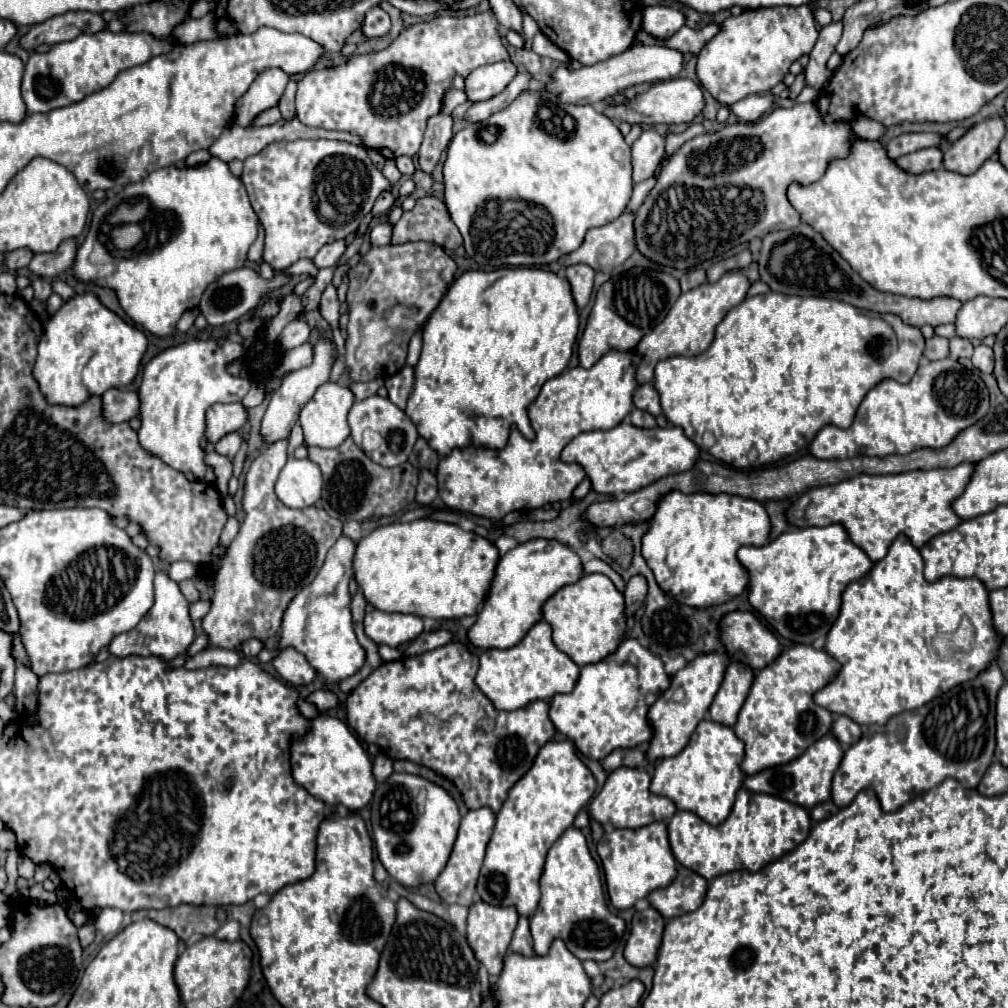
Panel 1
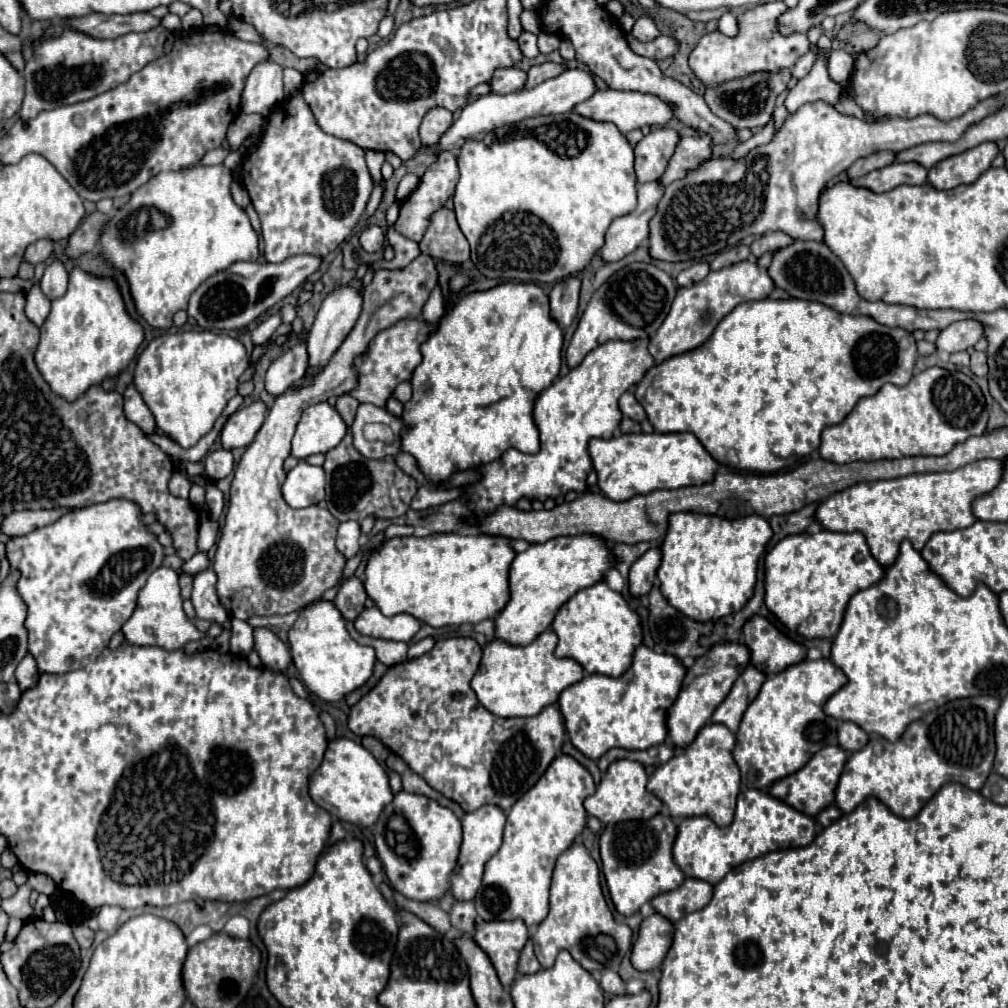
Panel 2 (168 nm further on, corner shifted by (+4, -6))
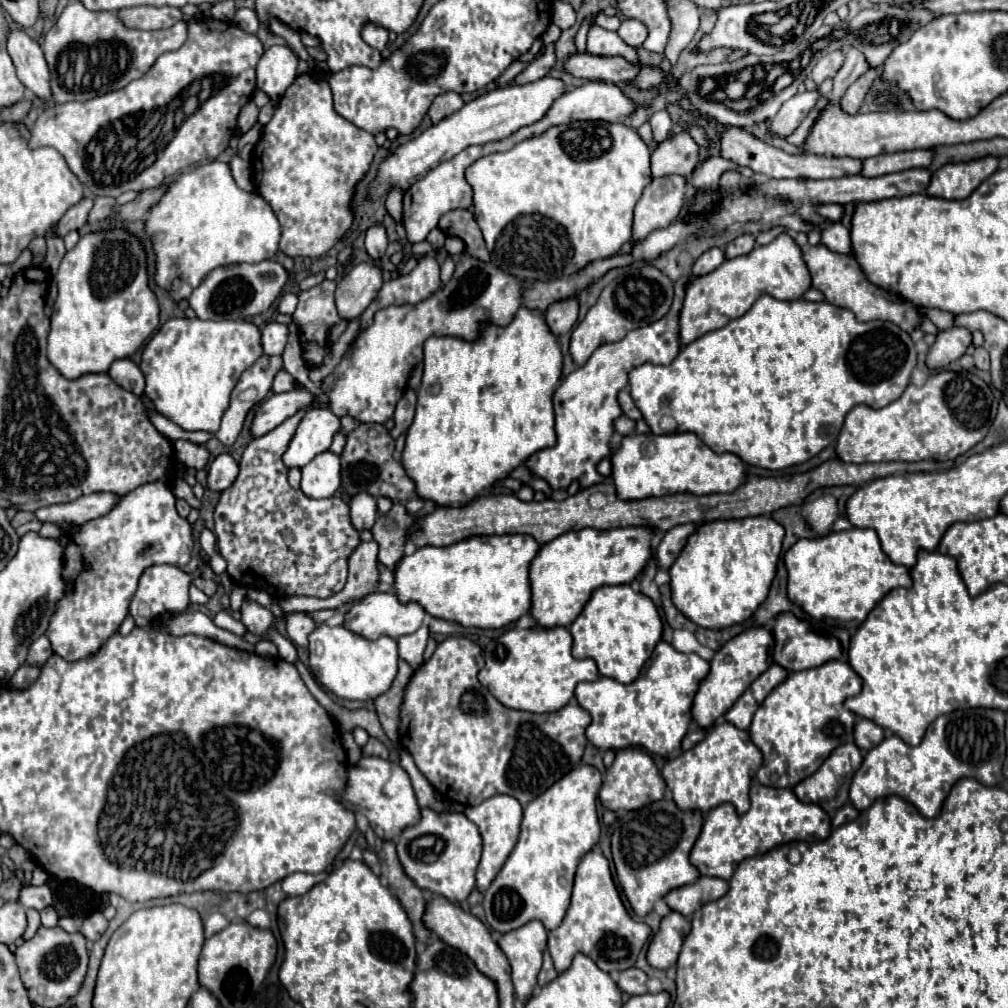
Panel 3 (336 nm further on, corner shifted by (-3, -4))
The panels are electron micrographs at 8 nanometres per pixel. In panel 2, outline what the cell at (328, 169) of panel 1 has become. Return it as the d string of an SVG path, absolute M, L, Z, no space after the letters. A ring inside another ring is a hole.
M301 94L281 100L267 116L259 144L245 156L243 184L261 220L267 262L283 262L299 254L323 258L333 252L353 232L373 190L373 180L365 164L365 150L349 140L325 134L317 126L317 120Z

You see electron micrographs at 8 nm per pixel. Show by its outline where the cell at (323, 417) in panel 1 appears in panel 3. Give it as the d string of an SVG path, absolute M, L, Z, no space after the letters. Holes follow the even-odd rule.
M310 408L284 454L284 464L290 466L306 466L314 456L326 452L332 444L336 432L340 432L340 418L332 414L330 408Z

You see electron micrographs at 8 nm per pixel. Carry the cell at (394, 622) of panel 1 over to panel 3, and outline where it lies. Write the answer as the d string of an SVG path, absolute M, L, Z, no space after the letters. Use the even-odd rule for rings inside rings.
M384 592L368 594L366 598L348 604L344 610L346 610L344 626L368 640L376 640L380 636L400 638L404 634L412 634L424 624L424 616L426 616L426 612L424 612L424 608L420 608L420 604L416 604L416 602L402 604L402 602L398 602L398 598L394 594L384 594Z

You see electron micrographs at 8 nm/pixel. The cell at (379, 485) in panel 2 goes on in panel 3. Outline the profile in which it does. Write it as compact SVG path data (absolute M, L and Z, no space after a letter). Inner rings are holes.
M360 424L346 434L346 446L340 454L342 490L348 498L366 492L374 498L386 496L392 502L408 502L416 496L416 484L408 478L404 466L394 458L394 438L382 424Z

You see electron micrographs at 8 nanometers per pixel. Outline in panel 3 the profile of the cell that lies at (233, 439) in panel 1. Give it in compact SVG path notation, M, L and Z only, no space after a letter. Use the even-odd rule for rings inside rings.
M218 454L208 470L210 490L226 490L238 476L238 462L230 454Z

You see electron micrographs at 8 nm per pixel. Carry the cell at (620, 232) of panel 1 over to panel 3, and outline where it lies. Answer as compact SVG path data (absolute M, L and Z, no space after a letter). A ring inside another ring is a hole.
M662 176L654 178L642 192L634 208L632 220L632 240L644 240L654 230L672 224L686 200L686 182L682 176Z

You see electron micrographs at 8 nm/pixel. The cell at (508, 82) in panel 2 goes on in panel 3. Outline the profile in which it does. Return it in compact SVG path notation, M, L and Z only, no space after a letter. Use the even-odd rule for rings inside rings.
M544 52L540 58L532 60L516 78L514 84L528 84L528 82L536 82L540 78L544 78L550 68L556 64L556 56L552 52Z

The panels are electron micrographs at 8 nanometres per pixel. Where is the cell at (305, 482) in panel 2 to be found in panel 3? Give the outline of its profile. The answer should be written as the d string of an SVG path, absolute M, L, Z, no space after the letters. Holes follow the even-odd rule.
M322 452L302 468L300 490L308 498L330 498L340 486L340 456Z

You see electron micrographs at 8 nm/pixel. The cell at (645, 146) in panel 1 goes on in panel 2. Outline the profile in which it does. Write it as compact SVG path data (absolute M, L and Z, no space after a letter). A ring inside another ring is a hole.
M657 128L635 146L635 174L639 184L653 182L663 176L679 140L681 136L677 130Z

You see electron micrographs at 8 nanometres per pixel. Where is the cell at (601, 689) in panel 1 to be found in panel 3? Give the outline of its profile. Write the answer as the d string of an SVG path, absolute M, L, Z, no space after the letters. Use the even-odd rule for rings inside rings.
M660 640L654 648L652 660L642 674L630 682L620 684L614 678L596 678L594 682L580 682L576 686L578 704L590 712L590 726L586 738L600 750L620 750L640 746L650 754L668 756L680 750L680 742L692 722L690 706L700 680L708 674L710 664L698 654L676 652L668 642Z

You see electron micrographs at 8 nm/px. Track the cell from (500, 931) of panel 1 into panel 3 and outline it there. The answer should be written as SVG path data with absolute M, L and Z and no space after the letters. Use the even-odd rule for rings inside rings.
M532 920L498 938L498 946L512 966L514 992L520 1002L526 1002L536 988L536 976L542 966L542 952L546 950L546 928Z

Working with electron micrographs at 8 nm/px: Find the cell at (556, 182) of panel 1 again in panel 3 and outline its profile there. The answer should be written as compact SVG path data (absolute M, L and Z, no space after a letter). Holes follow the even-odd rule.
M600 120L560 124L506 152L478 158L466 168L466 180L474 192L474 220L482 230L490 262L520 280L558 280L584 270L594 260L618 254L620 246L632 240L632 210L644 186L652 182L650 148L626 124Z

